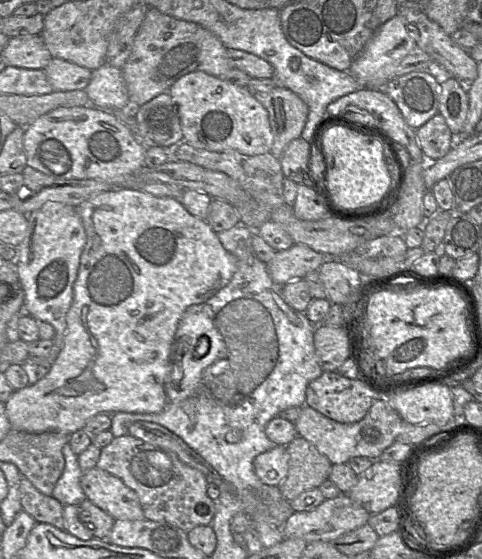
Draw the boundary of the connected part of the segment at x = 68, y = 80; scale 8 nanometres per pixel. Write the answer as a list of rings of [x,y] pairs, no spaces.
[[[52,58],[44,69],[54,91],[72,91],[87,87],[92,71],[59,58]]]

